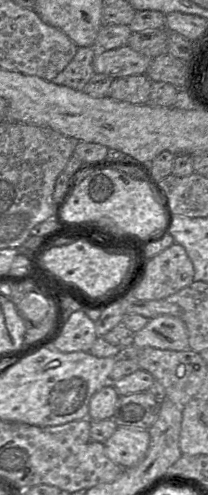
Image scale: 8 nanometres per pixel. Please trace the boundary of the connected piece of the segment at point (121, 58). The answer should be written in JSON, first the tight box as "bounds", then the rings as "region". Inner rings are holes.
{"bounds":[93,45,152,78],"region":[[[125,45],[111,50],[97,51],[93,67],[95,73],[118,78],[145,74],[152,59]]]}

